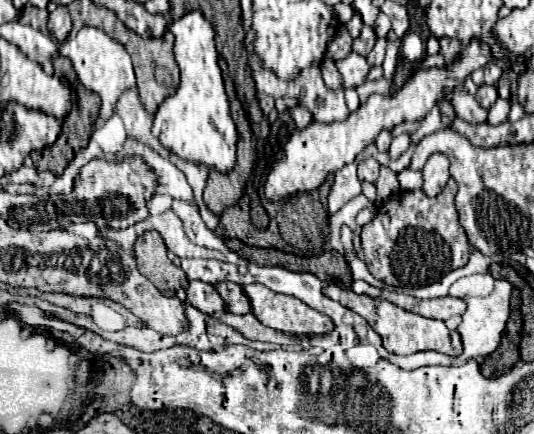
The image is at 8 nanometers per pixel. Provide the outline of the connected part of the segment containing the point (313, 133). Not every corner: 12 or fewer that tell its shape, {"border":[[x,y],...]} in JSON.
{"border":[[480,42],[418,70],[390,98],[372,94],[344,122],[296,130],[264,192],[316,190],[382,130],[422,120],[492,62]]}

